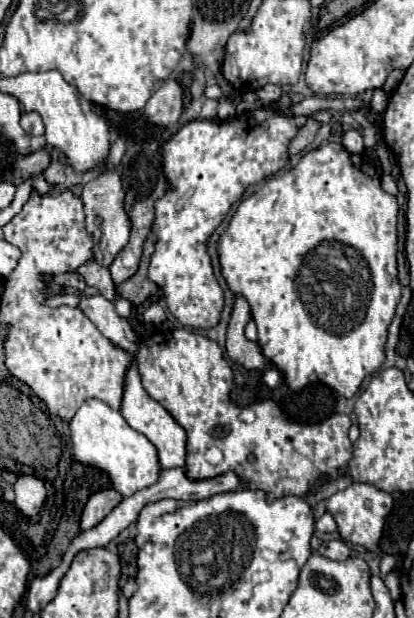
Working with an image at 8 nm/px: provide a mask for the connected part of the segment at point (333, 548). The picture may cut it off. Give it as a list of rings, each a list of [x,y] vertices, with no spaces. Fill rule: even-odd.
[[[333,539],[333,541],[325,541],[321,543],[321,547],[317,549],[323,557],[333,559],[333,561],[345,561],[349,557],[349,547],[345,545],[345,541],[341,539]]]

